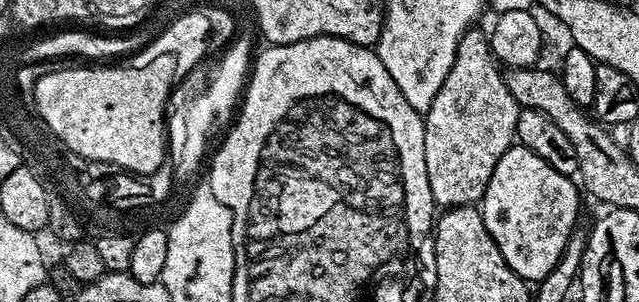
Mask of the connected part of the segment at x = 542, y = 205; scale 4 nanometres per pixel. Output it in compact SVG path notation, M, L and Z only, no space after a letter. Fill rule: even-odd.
M513 144L497 160L483 193L481 211L489 236L509 268L528 284L537 284L561 260L569 236L577 229L580 187L570 174L549 168L537 152ZM576 186L576 187L575 187Z

